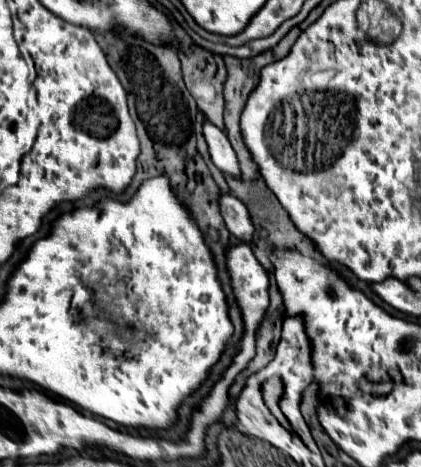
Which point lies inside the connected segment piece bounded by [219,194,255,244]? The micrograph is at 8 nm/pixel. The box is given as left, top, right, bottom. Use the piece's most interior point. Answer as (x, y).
(235, 216)

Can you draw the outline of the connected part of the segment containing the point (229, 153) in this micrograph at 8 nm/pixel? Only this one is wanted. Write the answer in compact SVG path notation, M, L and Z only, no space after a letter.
M205 122L205 128L203 128L203 134L205 134L205 140L209 144L209 154L211 154L211 160L213 164L229 174L229 176L239 176L239 162L237 162L237 156L235 156L235 150L231 148L225 132L221 132L217 126L213 126L211 122Z

